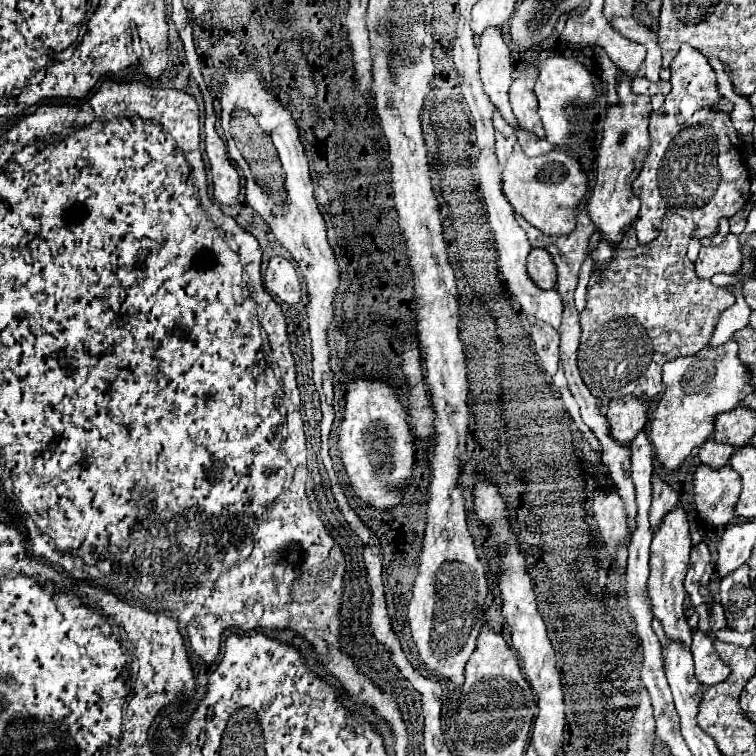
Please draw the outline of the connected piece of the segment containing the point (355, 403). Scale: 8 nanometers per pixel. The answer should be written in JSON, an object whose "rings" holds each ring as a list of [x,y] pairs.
{"rings":[[[356,379],[350,383],[338,445],[356,495],[378,509],[394,507],[400,501],[398,491],[412,477],[414,441],[406,411],[386,383],[374,379]]]}

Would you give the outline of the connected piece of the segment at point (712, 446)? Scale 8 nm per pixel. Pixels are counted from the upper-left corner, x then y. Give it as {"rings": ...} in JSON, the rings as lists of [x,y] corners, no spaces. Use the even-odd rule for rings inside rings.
{"rings":[[[708,437],[706,443],[700,447],[698,455],[700,455],[700,461],[710,465],[712,469],[722,469],[722,467],[726,467],[732,451],[734,451],[732,445],[724,445],[724,443],[718,443],[712,437]]]}

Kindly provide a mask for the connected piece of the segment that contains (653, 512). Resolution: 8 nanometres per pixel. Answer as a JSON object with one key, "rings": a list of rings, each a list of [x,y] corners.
{"rings":[[[660,475],[652,477],[652,489],[654,489],[654,499],[652,499],[652,509],[650,509],[650,525],[656,529],[662,521],[662,517],[678,503],[678,491],[672,489],[670,483],[662,481]]]}

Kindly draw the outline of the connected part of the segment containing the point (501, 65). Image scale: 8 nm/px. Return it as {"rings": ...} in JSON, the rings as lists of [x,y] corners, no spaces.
{"rings":[[[498,27],[486,29],[480,35],[478,51],[480,51],[480,79],[484,85],[484,93],[500,111],[502,119],[510,123],[510,127],[518,129],[518,119],[514,119],[508,105],[508,87],[514,67],[510,63],[510,49],[502,39],[502,31]]]}

